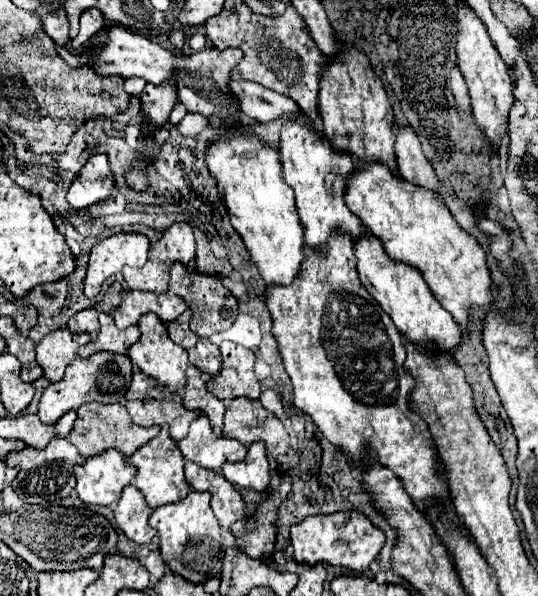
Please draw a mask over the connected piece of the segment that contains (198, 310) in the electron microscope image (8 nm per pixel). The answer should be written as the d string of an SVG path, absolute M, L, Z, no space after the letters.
M175 263L170 270L169 289L187 301L192 310L190 326L202 338L228 330L238 316L238 300L224 286L222 274L198 274L190 272L190 269L181 263Z

